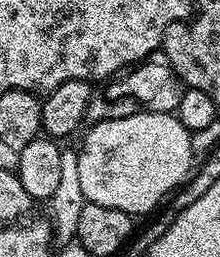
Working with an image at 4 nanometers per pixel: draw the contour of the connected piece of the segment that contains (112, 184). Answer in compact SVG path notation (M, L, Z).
M140 111L125 119L102 121L90 126L86 131L87 134L82 134L83 146L78 146L77 149L77 171L81 178L81 191L87 202L92 201L101 207L113 207L117 211L125 211L132 215L147 213L166 193L174 194L192 172L192 132L179 122L178 116Z

